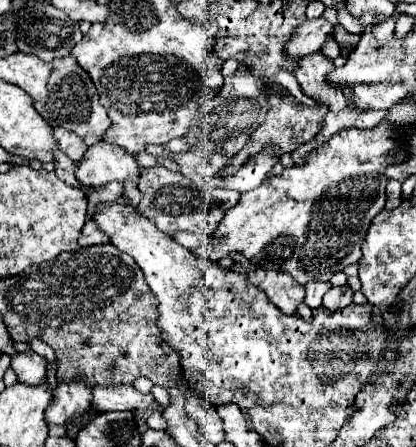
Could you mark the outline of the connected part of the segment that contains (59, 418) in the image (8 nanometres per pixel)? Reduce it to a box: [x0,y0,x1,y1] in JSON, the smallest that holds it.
[45,383,91,425]

